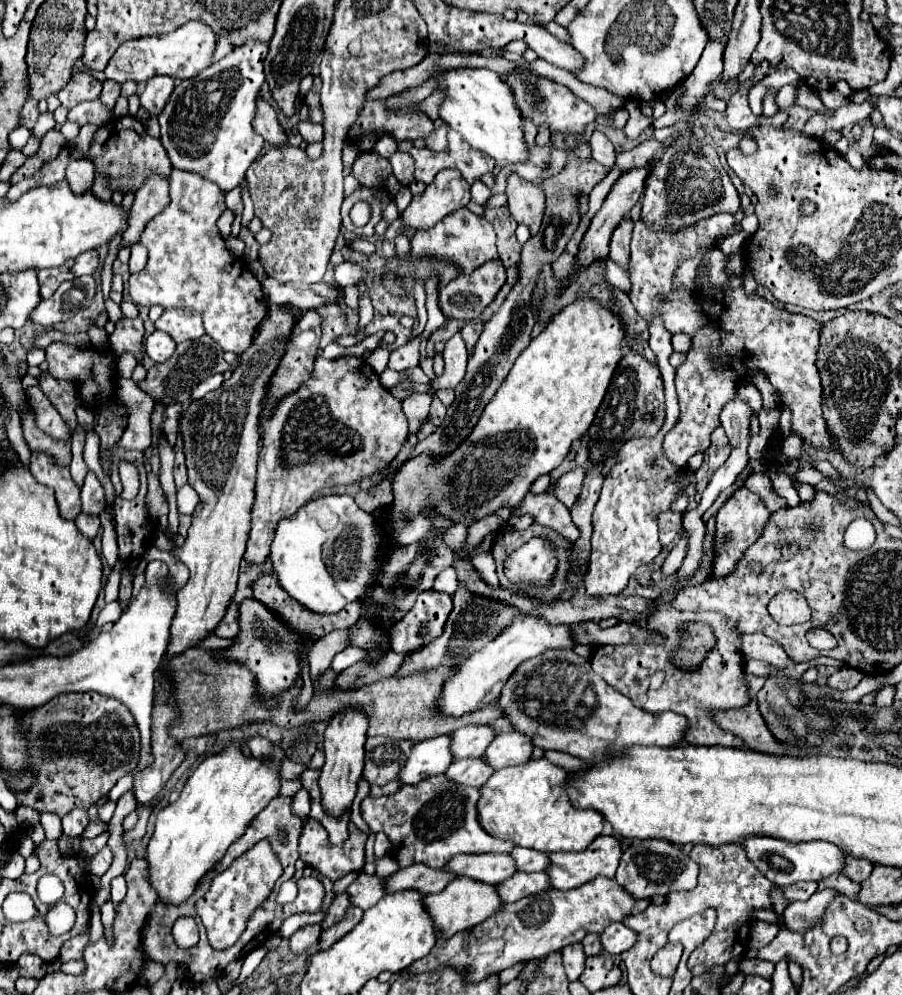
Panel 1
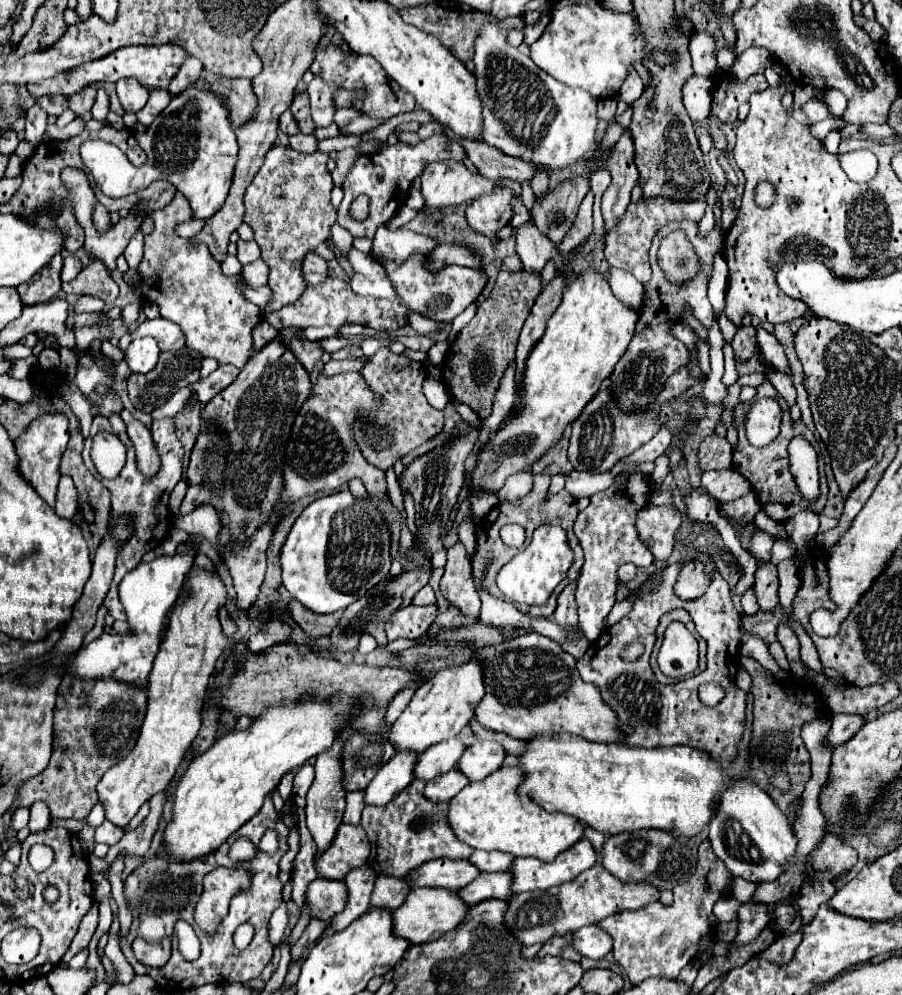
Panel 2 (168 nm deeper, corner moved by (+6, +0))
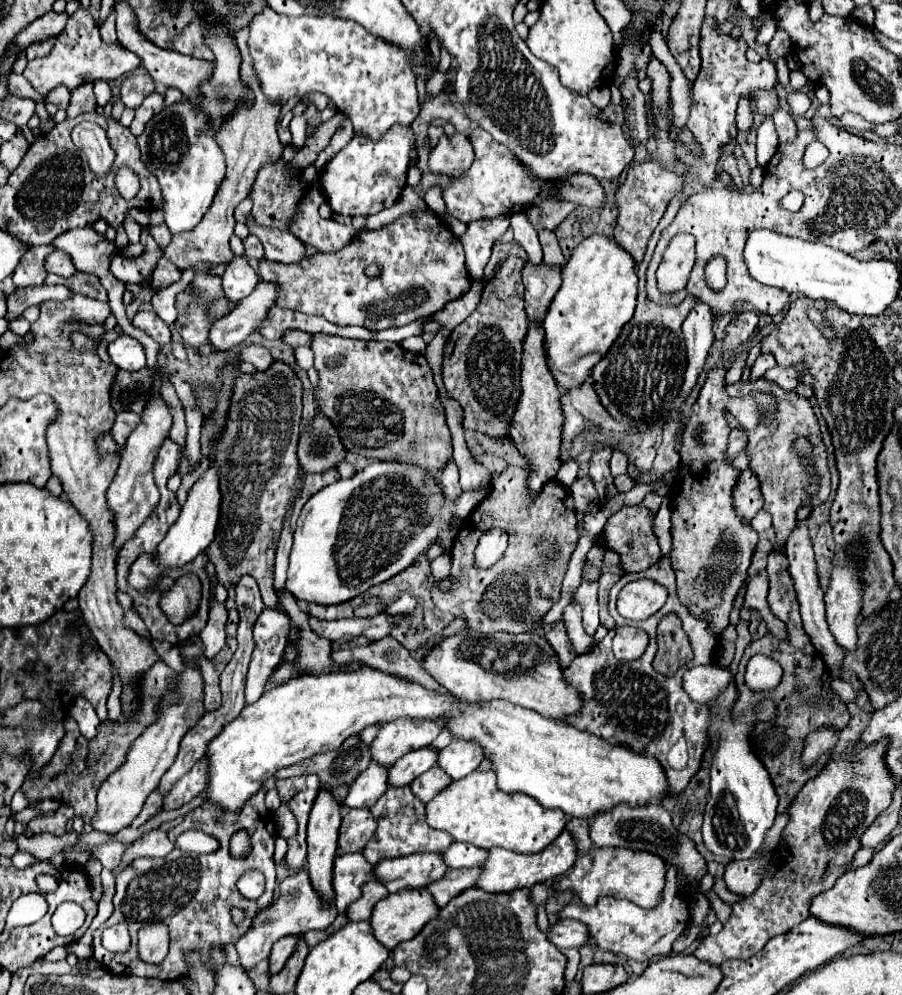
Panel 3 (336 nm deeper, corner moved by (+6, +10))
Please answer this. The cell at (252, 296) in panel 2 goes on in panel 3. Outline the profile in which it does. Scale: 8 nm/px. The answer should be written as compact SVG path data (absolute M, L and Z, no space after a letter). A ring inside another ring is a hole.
M233 256L231 264L227 266L227 270L221 278L223 278L225 296L231 302L239 302L241 298L249 296L255 290L257 282L259 282L257 272L249 266L245 256Z

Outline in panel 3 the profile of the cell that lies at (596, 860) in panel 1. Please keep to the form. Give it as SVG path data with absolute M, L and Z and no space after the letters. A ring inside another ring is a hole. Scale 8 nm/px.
M567 830L549 848L545 848L539 854L519 854L519 852L509 852L505 848L491 848L489 860L483 864L483 874L477 886L487 892L511 892L515 888L531 888L537 882L553 880L555 876L565 874L575 864L577 856L579 856L577 842L573 834ZM525 884L531 884L531 886L525 886Z

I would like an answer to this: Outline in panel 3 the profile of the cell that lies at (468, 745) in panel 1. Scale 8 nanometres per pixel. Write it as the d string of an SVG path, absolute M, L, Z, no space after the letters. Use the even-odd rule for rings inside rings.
M433 746L417 748L413 752L407 752L401 760L397 760L389 770L389 786L407 786L411 784L419 774L433 768L437 764L439 750Z

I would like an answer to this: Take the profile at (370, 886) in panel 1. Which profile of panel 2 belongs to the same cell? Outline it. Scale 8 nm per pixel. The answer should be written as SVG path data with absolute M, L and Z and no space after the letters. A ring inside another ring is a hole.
M317 878L307 886L305 906L309 908L311 918L323 920L327 924L331 924L333 916L345 908L345 900L347 900L347 890L343 882Z

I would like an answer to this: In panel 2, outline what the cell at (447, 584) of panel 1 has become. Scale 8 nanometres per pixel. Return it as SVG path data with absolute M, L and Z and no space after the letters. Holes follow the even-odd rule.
M429 584L427 586L423 586L417 594L415 594L415 598L411 600L411 604L417 604L417 606L427 606L427 604L433 604L435 602L435 594L433 594L433 590L429 588Z

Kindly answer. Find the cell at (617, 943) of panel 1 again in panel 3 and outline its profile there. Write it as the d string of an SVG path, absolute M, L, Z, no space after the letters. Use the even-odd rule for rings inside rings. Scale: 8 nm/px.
M565 918L565 920L559 920L555 926L549 928L549 940L559 950L581 948L591 940L591 934L589 934L589 928L583 922Z

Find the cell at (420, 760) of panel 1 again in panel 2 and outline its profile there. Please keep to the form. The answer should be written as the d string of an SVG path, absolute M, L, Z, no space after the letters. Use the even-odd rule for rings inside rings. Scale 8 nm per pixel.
M397 752L369 782L365 792L365 804L369 806L385 806L391 802L401 790L405 790L413 782L413 766L417 762L417 754Z

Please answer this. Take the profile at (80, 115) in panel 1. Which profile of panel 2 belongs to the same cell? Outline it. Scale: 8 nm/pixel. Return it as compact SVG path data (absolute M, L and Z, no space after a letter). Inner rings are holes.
M97 90L97 100L95 100L95 106L91 108L91 114L99 122L109 114L109 96L105 90Z

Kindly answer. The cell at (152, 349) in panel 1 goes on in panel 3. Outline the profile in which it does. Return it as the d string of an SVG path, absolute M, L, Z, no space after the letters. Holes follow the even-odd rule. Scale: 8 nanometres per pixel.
M119 336L113 344L107 346L107 352L113 364L121 370L141 370L145 366L143 344L133 336Z

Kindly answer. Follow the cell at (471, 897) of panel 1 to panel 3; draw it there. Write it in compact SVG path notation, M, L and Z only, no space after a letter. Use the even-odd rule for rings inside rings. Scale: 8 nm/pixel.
M411 888L411 890L401 890L395 894L389 894L387 898L379 900L373 908L371 914L371 924L373 924L373 934L377 940L381 940L389 950L393 950L399 942L405 942L413 936L417 936L423 926L439 916L439 906L433 900L433 894L427 888Z

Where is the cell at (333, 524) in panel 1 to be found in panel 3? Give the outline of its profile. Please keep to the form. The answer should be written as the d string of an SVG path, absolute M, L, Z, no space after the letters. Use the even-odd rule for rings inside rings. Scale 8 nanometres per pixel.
M375 462L369 464L365 470L357 472L349 480L337 480L317 494L313 494L297 520L297 528L293 534L293 548L289 556L289 570L287 570L287 590L305 602L315 604L341 604L355 596L365 594L371 586L389 580L391 576L399 574L401 570L409 568L415 558L425 552L429 546L441 542L445 552L453 546L453 538L447 532L447 524L451 518L467 518L489 494L491 482L487 482L479 490L469 490L459 496L457 502L449 502L443 496L443 488L437 484L433 476L429 476L419 466L407 466L401 462ZM375 480L389 482L389 490L373 490Z

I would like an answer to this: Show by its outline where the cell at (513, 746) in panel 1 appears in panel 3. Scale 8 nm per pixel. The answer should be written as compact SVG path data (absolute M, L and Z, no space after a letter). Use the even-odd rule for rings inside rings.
M453 740L447 748L439 750L439 760L437 766L441 766L453 780L459 780L467 774L471 774L473 770L479 768L479 764L483 762L485 754L481 744L473 742L473 740Z

